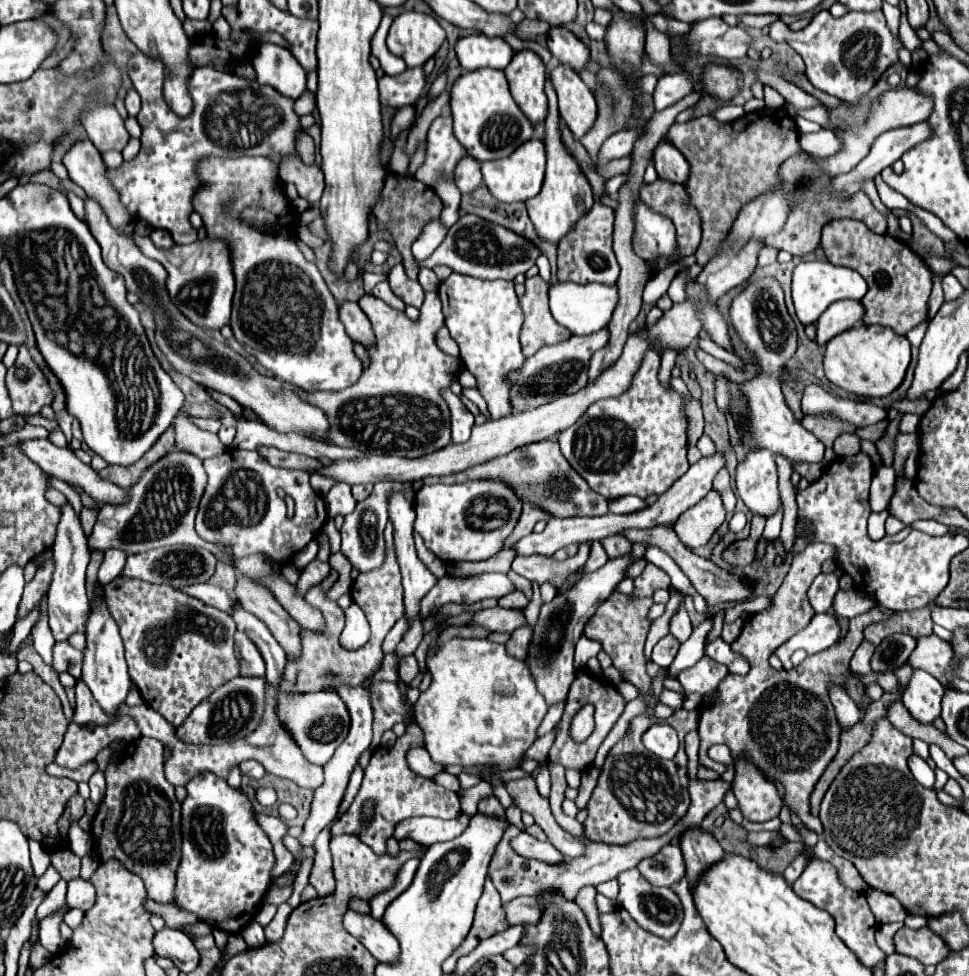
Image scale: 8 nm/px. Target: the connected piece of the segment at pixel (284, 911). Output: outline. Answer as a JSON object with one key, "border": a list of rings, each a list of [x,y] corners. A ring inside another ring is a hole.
{"border":[[[288,903],[278,906],[275,917],[264,929],[267,942],[277,942],[282,938],[292,911],[293,908]]]}

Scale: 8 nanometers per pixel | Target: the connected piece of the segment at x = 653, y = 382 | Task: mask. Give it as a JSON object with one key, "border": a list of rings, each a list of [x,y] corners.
{"border":[[[649,351],[627,393],[623,393],[617,399],[601,399],[593,403],[575,425],[561,431],[557,437],[561,453],[571,463],[571,467],[593,487],[593,491],[601,493],[607,499],[627,493],[637,495],[641,499],[649,495],[661,495],[689,469],[687,419],[685,419],[683,401],[677,391],[667,391],[659,383],[657,371],[659,371],[659,355],[655,351]]]}

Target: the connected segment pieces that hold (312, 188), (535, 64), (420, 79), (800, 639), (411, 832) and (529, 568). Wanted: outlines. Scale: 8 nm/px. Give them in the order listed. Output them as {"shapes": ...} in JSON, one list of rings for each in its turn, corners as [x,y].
{"shapes":[[[[287,155],[281,159],[281,179],[285,183],[295,183],[301,197],[309,203],[317,203],[325,191],[323,171],[317,165],[305,165],[299,155]]],[[[529,49],[515,53],[513,63],[505,69],[511,95],[525,117],[537,125],[547,119],[547,95],[545,95],[545,65],[541,57]]],[[[423,67],[407,69],[401,75],[389,77],[383,75],[379,93],[381,93],[381,105],[383,107],[403,107],[403,105],[415,105],[425,89],[427,75]]],[[[817,613],[811,619],[811,623],[803,631],[799,631],[793,639],[789,639],[789,643],[781,645],[775,651],[775,655],[785,665],[793,651],[805,649],[807,655],[815,655],[815,653],[821,653],[823,649],[831,647],[837,639],[839,639],[839,625],[837,625],[835,617],[829,613]]],[[[459,815],[457,819],[417,819],[409,817],[401,823],[395,825],[393,836],[395,839],[413,839],[415,843],[421,845],[433,845],[439,841],[451,841],[457,835],[461,835],[469,827],[471,817],[469,815]]],[[[579,543],[579,553],[571,559],[565,561],[551,561],[539,555],[529,555],[529,557],[515,557],[511,569],[523,577],[527,577],[529,581],[537,581],[537,583],[545,583],[545,581],[553,581],[557,585],[561,585],[571,573],[575,573],[579,567],[585,565],[589,555],[589,545],[587,543]]]]}

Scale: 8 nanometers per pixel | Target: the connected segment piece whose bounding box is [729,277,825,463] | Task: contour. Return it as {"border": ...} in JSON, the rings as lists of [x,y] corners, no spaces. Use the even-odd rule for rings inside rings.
{"border":[[[761,277],[749,281],[749,285],[733,299],[729,317],[735,327],[735,333],[751,351],[753,365],[757,367],[755,379],[737,385],[741,397],[747,403],[747,415],[743,423],[737,425],[737,435],[741,439],[741,445],[747,451],[749,447],[753,449],[755,445],[767,447],[773,453],[789,457],[791,461],[809,461],[809,463],[823,461],[825,445],[799,425],[799,421],[793,417],[791,409],[787,407],[781,391],[781,373],[785,369],[785,363],[797,351],[797,329],[791,315],[787,313],[781,283],[775,277]]]}

